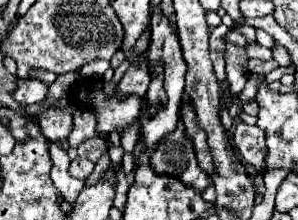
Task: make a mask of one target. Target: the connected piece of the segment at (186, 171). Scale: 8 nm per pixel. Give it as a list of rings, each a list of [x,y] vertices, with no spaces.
[[[181,122],[177,130],[165,136],[165,140],[161,140],[161,144],[155,148],[151,166],[153,170],[157,170],[157,174],[173,174],[183,184],[193,186],[199,192],[203,192],[211,184],[211,178],[197,166],[193,146],[185,136]]]

